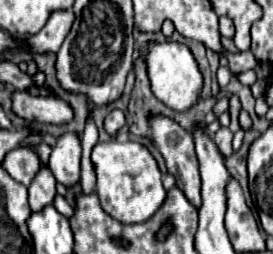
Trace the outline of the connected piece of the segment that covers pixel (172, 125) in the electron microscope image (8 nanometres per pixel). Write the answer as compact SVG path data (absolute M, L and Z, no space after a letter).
M156 116L152 120L152 140L164 156L168 172L176 178L176 186L188 196L194 208L200 208L200 172L194 138L174 120Z

